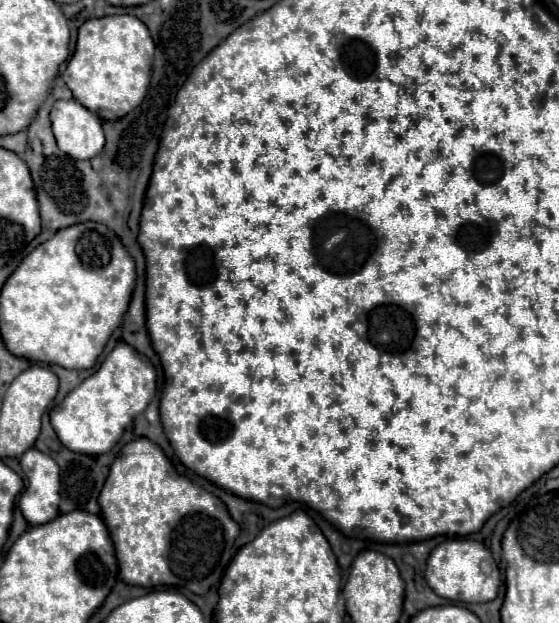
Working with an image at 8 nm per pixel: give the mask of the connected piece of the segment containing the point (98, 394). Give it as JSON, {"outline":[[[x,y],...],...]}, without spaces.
{"outline":[[[120,341],[104,359],[100,369],[84,379],[50,413],[50,423],[70,451],[86,455],[108,453],[122,437],[126,425],[146,409],[156,391],[156,371],[150,361],[128,343]]]}

